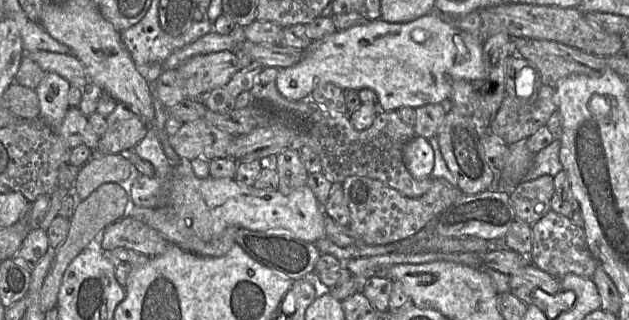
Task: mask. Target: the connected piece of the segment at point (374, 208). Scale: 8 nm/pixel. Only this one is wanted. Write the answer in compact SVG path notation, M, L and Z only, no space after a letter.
M350 176L341 186L350 211L348 227L366 245L387 245L416 234L462 195L458 186L443 178L432 178L430 189L418 198L407 197L379 180L363 176Z

